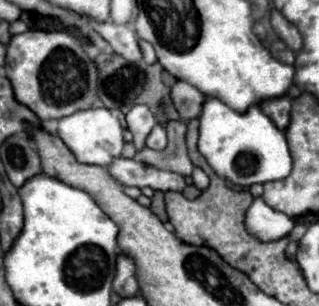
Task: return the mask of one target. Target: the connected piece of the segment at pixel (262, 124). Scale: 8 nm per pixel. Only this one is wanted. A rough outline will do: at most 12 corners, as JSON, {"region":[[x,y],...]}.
{"region":[[208,98],[198,150],[238,186],[292,170],[284,132],[252,104]]}

